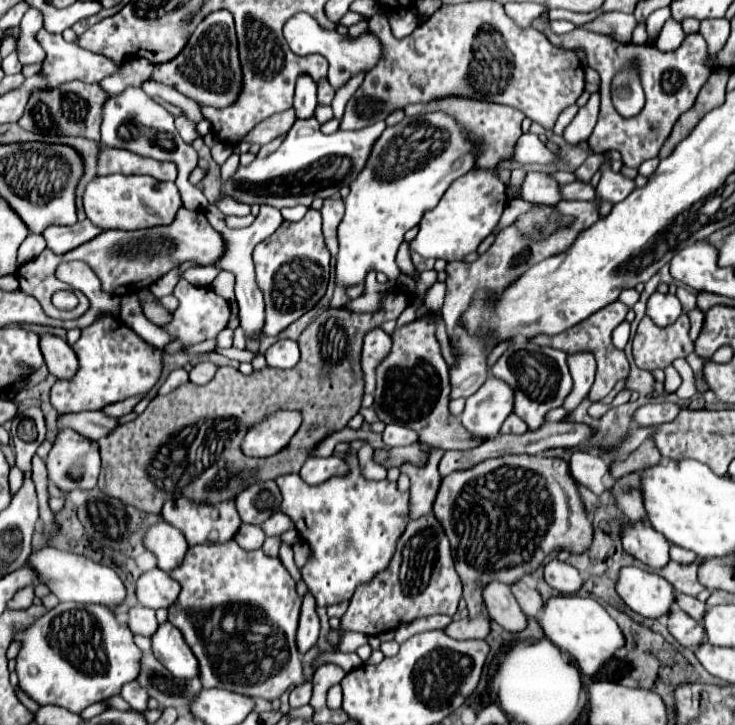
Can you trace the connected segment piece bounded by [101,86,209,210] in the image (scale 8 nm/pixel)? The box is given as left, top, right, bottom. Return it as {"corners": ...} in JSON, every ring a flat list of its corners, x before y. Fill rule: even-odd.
{"corners":[[125,88,121,94,109,96,101,110,101,142,109,148,125,148,129,152,135,152,139,156,155,158,155,160,169,160,179,166,179,176,175,180,175,186,179,188,183,206,187,210,203,210,209,206,209,200,203,196,203,192,189,184,189,172,197,166,197,152,181,140,181,136,175,130,173,116,155,100,151,100,141,88]]}

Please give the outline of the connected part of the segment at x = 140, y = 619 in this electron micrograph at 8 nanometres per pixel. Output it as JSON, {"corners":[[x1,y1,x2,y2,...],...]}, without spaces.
{"corners":[[135,606,129,610,129,630,133,634,151,638,157,632,157,628,159,628,159,624,155,618,155,610,143,608,143,606]]}

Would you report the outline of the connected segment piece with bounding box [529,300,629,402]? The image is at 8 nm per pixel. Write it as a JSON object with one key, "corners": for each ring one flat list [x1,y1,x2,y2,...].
{"corners":[[619,300,613,302,613,304,607,304,603,310,597,310,595,314,591,314,589,318,585,318,583,322,555,334,555,336,547,336,547,334,539,334,539,336,533,336,529,338,529,342,535,342,539,346,551,346,551,348,557,348,557,350,563,350,565,354,577,354,577,352,591,352,597,360,597,376,595,376,595,384,591,386,591,394,589,394,589,400,591,402,599,402,601,398,605,398,613,386,619,382,619,380,625,380,627,374,629,374,629,362,627,362,627,356,623,350,617,350,613,344,611,344,611,332,613,328,625,320,625,314,627,314,627,306,621,304]]}

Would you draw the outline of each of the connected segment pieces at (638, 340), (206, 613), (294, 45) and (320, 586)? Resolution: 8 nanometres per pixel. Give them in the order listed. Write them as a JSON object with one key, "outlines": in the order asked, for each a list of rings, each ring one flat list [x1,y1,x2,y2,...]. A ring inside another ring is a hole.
{"outlines":[[[681,314,677,322,659,328,651,318,639,322,633,338,633,358,643,370,667,368,675,358,685,358,693,352,693,340,689,338,689,318]],[[233,540,225,542,225,544,199,544,199,546,189,548,183,566,175,568,175,572,171,572,171,578,175,578,181,584,181,594,179,594,173,610,169,608,169,622,183,632,185,642,191,646,193,654,197,654,199,672,201,672,201,684,203,686,207,686,207,688,225,688,225,690,233,690,233,692,249,696,249,698,265,698,265,700,273,702,273,700,281,698,281,694,287,692,289,686,299,686,299,684,303,684,307,680,303,676,303,664,301,664,299,650,297,650,297,644,295,644,299,610,301,610,301,596,295,590,295,580,291,578,291,574,287,572,287,568,283,566,283,562,277,556,267,556,263,550,247,552]],[[299,12,295,16,291,16,287,20,287,24,283,26,283,34,285,34,285,40,289,44,289,48,295,52,295,54,313,54,313,52,319,52,327,58,329,62,329,84,333,86,333,90,339,90,341,86,345,86,349,82,349,78,353,78,355,74,359,72,369,72,371,68,377,66,377,62,383,58,383,44,381,40,373,34,373,32,363,32,361,36,357,38,351,38,349,34,339,34,339,32,329,32,329,30,323,30,309,14,305,12]],[[353,468,345,478,329,478,317,486,303,482,299,474,285,474,275,482,283,492,281,512,291,516,297,532,313,550,301,576,313,592,317,606,349,600,361,582,371,580,377,572,387,568,409,520,407,494,401,494,397,484,389,480,365,480,359,468],[303,484,307,486,303,488]]]}

